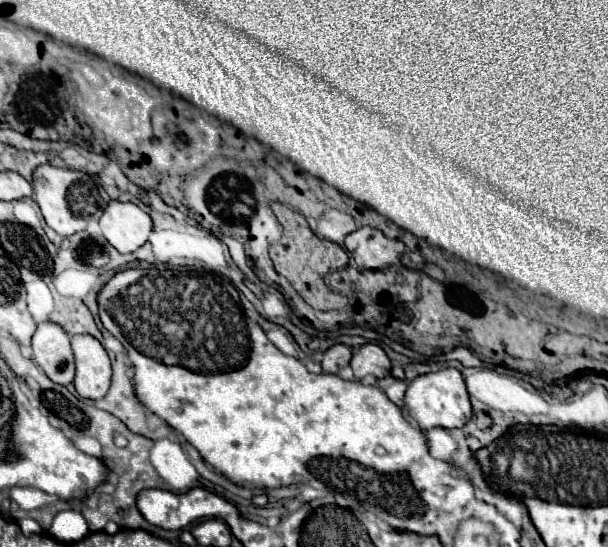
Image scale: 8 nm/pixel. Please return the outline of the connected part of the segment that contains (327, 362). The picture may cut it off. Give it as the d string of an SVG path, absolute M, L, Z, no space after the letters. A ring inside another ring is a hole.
M333 345L331 349L327 349L323 353L323 361L321 361L321 367L325 373L337 373L341 367L349 365L351 361L351 347L347 345Z

